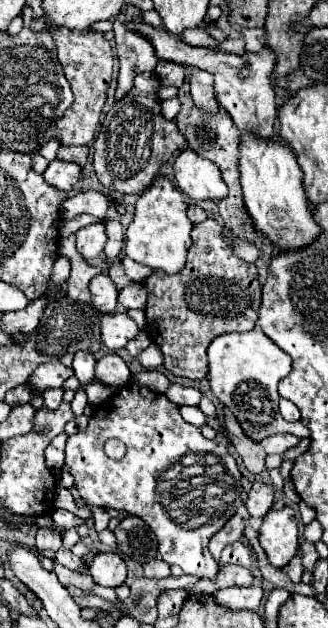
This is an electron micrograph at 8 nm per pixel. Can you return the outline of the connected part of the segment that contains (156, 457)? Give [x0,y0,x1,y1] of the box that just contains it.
[65,384,243,578]

